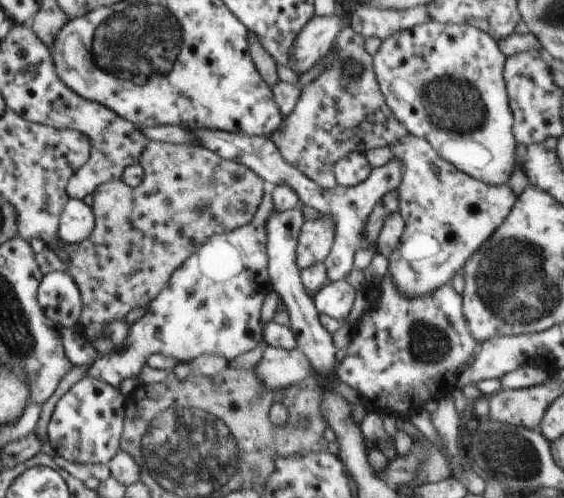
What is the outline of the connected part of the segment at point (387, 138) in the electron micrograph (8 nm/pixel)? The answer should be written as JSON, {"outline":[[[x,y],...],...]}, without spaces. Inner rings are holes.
{"outline":[[[346,26],[332,47],[333,59],[327,61],[326,69],[317,79],[303,86],[293,112],[270,136],[281,157],[325,191],[338,186],[333,165],[342,156],[351,151],[365,154],[375,147],[389,147],[407,134],[407,129],[399,125],[385,103],[374,73],[373,57],[365,50],[365,39]],[[345,61],[357,61],[363,71],[357,77],[349,77],[345,73]]]}

